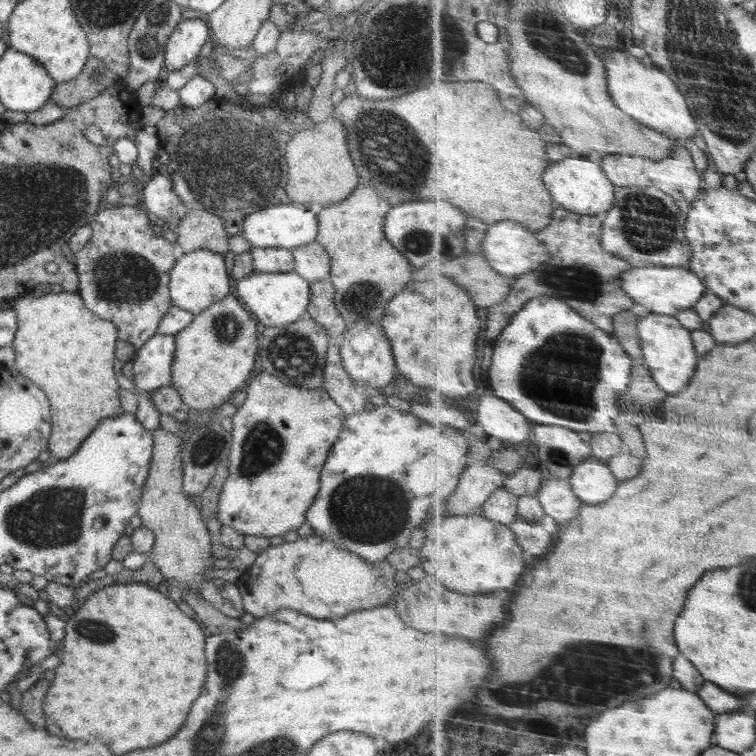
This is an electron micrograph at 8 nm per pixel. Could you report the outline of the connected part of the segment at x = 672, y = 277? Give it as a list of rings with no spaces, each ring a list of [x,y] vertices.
[[[649,265],[636,267],[621,276],[620,286],[637,300],[637,304],[647,306],[658,314],[677,315],[679,311],[692,309],[709,291],[705,277],[698,276],[689,266],[670,267]]]

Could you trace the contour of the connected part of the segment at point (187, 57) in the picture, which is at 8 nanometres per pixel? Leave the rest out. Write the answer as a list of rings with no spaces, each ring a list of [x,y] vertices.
[[[182,18],[170,35],[164,56],[164,66],[168,72],[180,70],[182,66],[198,61],[207,52],[212,34],[209,24],[203,19]]]

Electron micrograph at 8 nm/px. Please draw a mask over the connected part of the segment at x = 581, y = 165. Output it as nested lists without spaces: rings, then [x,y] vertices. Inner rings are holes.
[[[577,155],[564,159],[564,162],[554,164],[550,172],[546,172],[546,186],[550,192],[554,192],[554,198],[562,204],[562,207],[581,215],[603,216],[612,211],[617,203],[617,185],[610,180],[601,162],[592,162],[588,156]]]

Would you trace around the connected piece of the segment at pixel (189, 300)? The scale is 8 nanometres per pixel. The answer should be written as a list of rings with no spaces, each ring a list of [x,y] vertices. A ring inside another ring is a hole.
[[[206,249],[186,252],[177,259],[169,275],[169,293],[173,305],[194,315],[206,310],[212,303],[222,300],[230,292],[230,280],[222,253]]]

